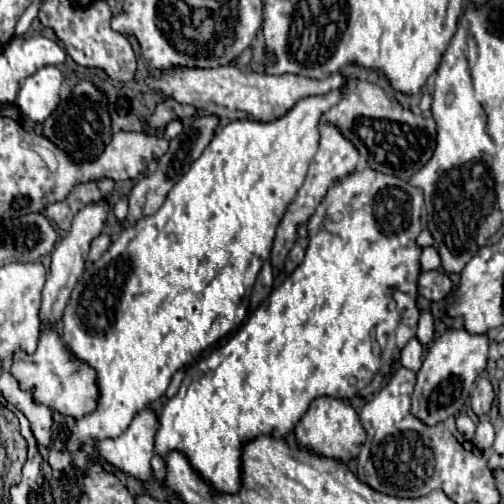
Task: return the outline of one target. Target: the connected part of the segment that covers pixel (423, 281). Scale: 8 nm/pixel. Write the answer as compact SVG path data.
M436 269L436 271L422 271L422 275L418 279L418 291L428 301L440 301L440 299L452 295L454 283L448 277L448 273L444 273L440 269Z

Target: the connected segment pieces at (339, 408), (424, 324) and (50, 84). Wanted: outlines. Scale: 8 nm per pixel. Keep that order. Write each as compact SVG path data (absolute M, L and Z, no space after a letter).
M316 397L308 411L302 415L302 419L294 427L296 439L310 447L318 455L336 457L342 461L350 461L360 453L362 443L366 441L366 431L360 425L360 419L354 411L354 407L348 401L336 399L336 397Z
M422 311L422 315L420 315L418 335L416 337L418 337L422 347L426 347L434 339L434 323L432 323L432 315L428 311Z
M54 65L38 69L38 73L26 77L18 91L18 107L32 121L44 123L44 119L60 103L62 71Z

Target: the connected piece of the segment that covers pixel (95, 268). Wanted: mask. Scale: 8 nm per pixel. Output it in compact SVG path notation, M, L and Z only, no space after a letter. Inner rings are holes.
M346 87L342 89L336 89L336 91L330 91L326 95L314 95L314 97L304 97L300 99L288 113L284 113L282 117L274 119L274 121L268 121L268 123L262 123L262 121L248 121L248 119L238 119L238 121L232 121L228 123L226 127L222 127L212 143L204 149L204 153L192 163L190 171L170 189L164 205L154 213L154 215L148 215L148 217L142 217L138 219L134 225L124 225L122 233L114 239L112 247L94 263L90 263L84 271L84 275L80 277L78 285L74 287L72 295L70 295L70 301L64 309L64 331L62 331L62 337L64 337L64 343L68 345L68 349L78 357L78 359L84 359L88 361L90 367L94 367L98 371L98 387L100 387L100 399L98 399L98 409L82 419L74 419L70 421L70 429L72 431L62 431L62 439L66 441L66 449L70 453L74 453L76 449L80 449L82 443L86 441L96 441L96 439L106 439L106 437L120 437L130 421L134 419L134 415L138 411L142 411L144 407L148 407L152 401L156 401L160 395L166 393L166 387L172 379L172 375L180 369L180 367L186 367L190 361L194 361L196 357L200 357L202 349L208 349L210 345L214 345L218 339L222 339L224 335L228 335L234 327L238 327L244 317L248 315L248 305L250 305L250 291L252 291L252 285L254 285L254 279L264 263L264 255L270 255L270 249L272 249L272 241L274 241L274 235L276 235L276 229L280 225L280 219L282 215L286 213L288 205L294 201L298 189L302 187L304 183L304 177L306 177L306 171L308 171L308 165L318 149L318 141L320 141L320 133L318 133L318 123L320 123L320 117L334 105L340 101L342 93L346 91Z

